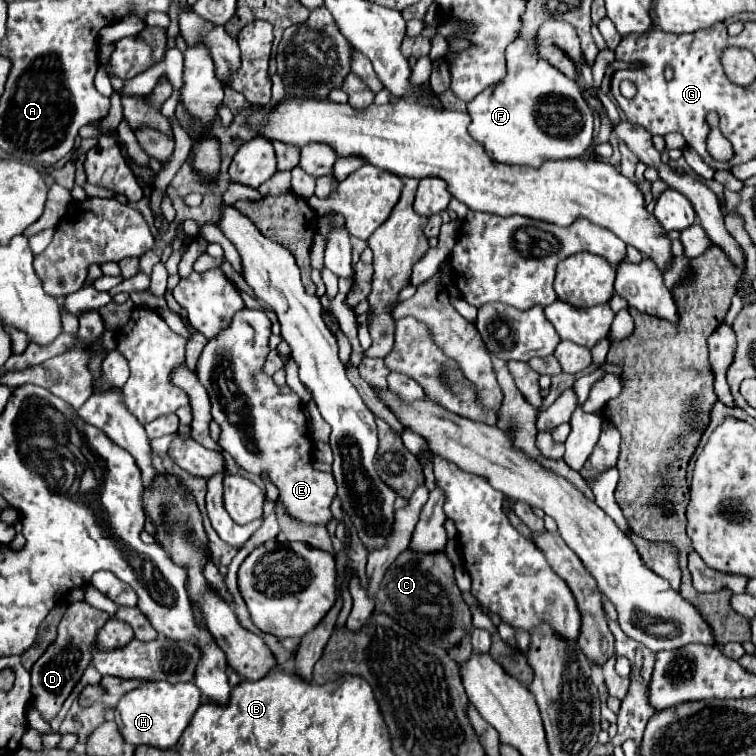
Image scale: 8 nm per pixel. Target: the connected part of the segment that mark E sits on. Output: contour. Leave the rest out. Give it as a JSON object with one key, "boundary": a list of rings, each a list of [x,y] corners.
{"boundary":[[[238,310],[226,330],[206,342],[196,362],[196,374],[208,390],[212,418],[222,428],[218,442],[222,450],[228,452],[240,468],[256,476],[266,474],[278,488],[278,502],[290,518],[310,526],[328,526],[334,520],[330,504],[336,496],[336,482],[332,474],[312,466],[312,440],[298,394],[274,384],[274,380],[262,372],[270,334],[270,320],[264,310]]]}

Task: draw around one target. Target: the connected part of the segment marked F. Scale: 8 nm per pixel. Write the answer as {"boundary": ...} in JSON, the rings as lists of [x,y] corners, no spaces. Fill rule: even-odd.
{"boundary":[[[514,40],[506,46],[506,78],[468,102],[472,138],[484,144],[492,160],[502,164],[538,168],[550,158],[578,158],[592,142],[594,112],[586,104],[578,84],[560,74],[546,60],[540,60],[534,54],[534,46],[536,40]]]}

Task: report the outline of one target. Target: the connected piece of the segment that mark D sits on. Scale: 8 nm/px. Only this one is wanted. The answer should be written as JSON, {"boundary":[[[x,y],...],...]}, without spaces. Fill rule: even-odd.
{"boundary":[[[74,602],[68,606],[62,622],[58,624],[58,636],[56,640],[48,646],[48,650],[38,658],[38,662],[32,668],[32,696],[34,696],[34,706],[38,708],[40,716],[50,722],[62,708],[64,700],[70,696],[78,680],[82,678],[84,670],[90,664],[90,642],[96,640],[96,632],[102,624],[106,624],[110,616],[102,610],[92,608],[86,602]]]}

